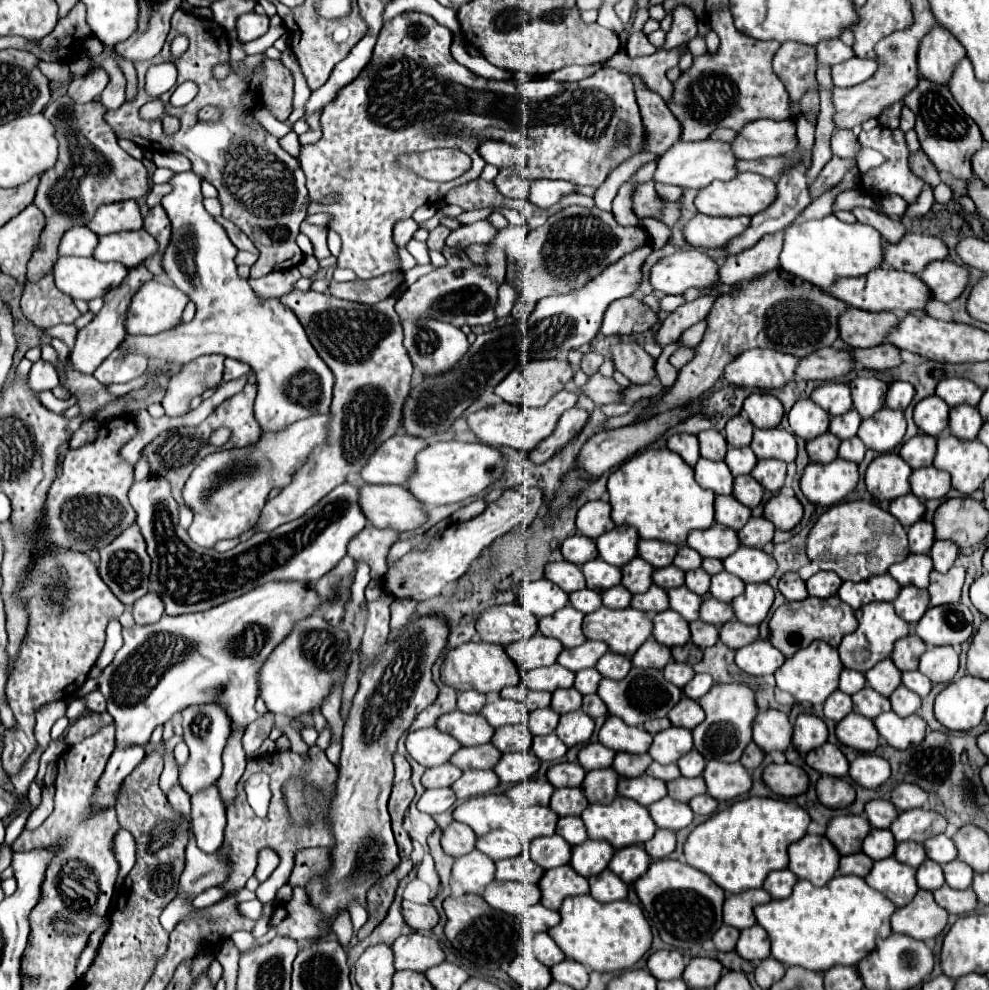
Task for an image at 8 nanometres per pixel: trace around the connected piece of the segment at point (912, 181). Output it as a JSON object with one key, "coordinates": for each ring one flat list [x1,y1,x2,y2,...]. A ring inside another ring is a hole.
{"coordinates":[[875,127,873,131,861,131,859,143,865,147,871,147,879,151,885,157,885,163,869,169,867,173,861,173,861,189,869,195,899,195,903,197,909,205,913,205,923,189,923,179,917,179,917,175,911,171,907,157,909,157,909,147,905,143,905,133,899,129,885,129,885,127]]}

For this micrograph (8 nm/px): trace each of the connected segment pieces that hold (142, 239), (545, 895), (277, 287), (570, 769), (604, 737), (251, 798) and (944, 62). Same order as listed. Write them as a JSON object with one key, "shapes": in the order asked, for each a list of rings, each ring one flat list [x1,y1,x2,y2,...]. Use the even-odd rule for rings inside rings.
{"shapes":[[[139,229,99,237,93,257,99,261,119,261,133,269,155,253,159,253,159,243,155,243,155,239,145,229]],[[561,865,557,869,545,871,543,879,539,881,539,889,541,889,541,903,547,909,557,911,565,897,589,893,589,883,585,877,575,873,571,865]],[[295,267,295,269,287,269,287,271,269,273,261,279,249,279,249,285,261,299,269,299,269,297,285,295,287,291,293,291,293,283,297,279,301,279,301,273]],[[557,763,547,771,547,779,549,783,559,789,559,787,581,787,583,779,585,779,585,771,583,767,579,767,579,763]],[[607,717,605,725,599,731,599,743,625,753,647,753,653,737,641,727,629,727,619,717]],[[255,773,245,781,245,793,247,793,247,803,255,811,255,815,265,817,269,799,271,799,271,789,269,789,269,779,267,773]],[[941,25,925,35,919,47,919,73,931,83,949,83,955,65,965,57,963,45]]]}

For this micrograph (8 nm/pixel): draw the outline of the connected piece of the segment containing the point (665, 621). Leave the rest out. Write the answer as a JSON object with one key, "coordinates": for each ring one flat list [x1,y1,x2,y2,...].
{"coordinates":[[667,609,653,615,653,637,667,647,685,645,689,641,689,623,675,611]]}

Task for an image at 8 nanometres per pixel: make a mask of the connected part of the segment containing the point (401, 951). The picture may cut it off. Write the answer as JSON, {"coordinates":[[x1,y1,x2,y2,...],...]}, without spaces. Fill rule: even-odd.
{"coordinates":[[421,933,397,937,393,943,393,953,395,969,409,969,417,973,425,973,433,965,445,961,445,953,441,951,437,939]]}

